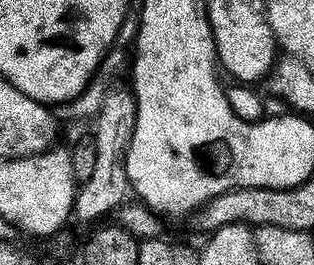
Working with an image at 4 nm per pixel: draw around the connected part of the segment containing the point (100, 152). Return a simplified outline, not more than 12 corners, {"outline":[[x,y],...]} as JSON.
{"outline":[[107,88],[94,125],[92,177],[72,215],[92,221],[127,200],[122,160],[136,125],[129,88]]}

